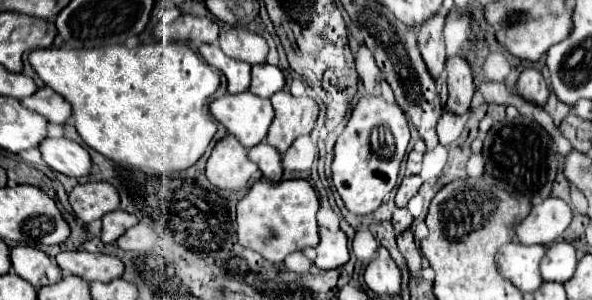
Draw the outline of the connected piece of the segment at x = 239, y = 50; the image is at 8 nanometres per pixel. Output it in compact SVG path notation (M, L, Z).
M226 27L220 31L220 47L226 55L234 59L242 59L250 65L258 65L266 61L268 43L256 31L246 27Z

